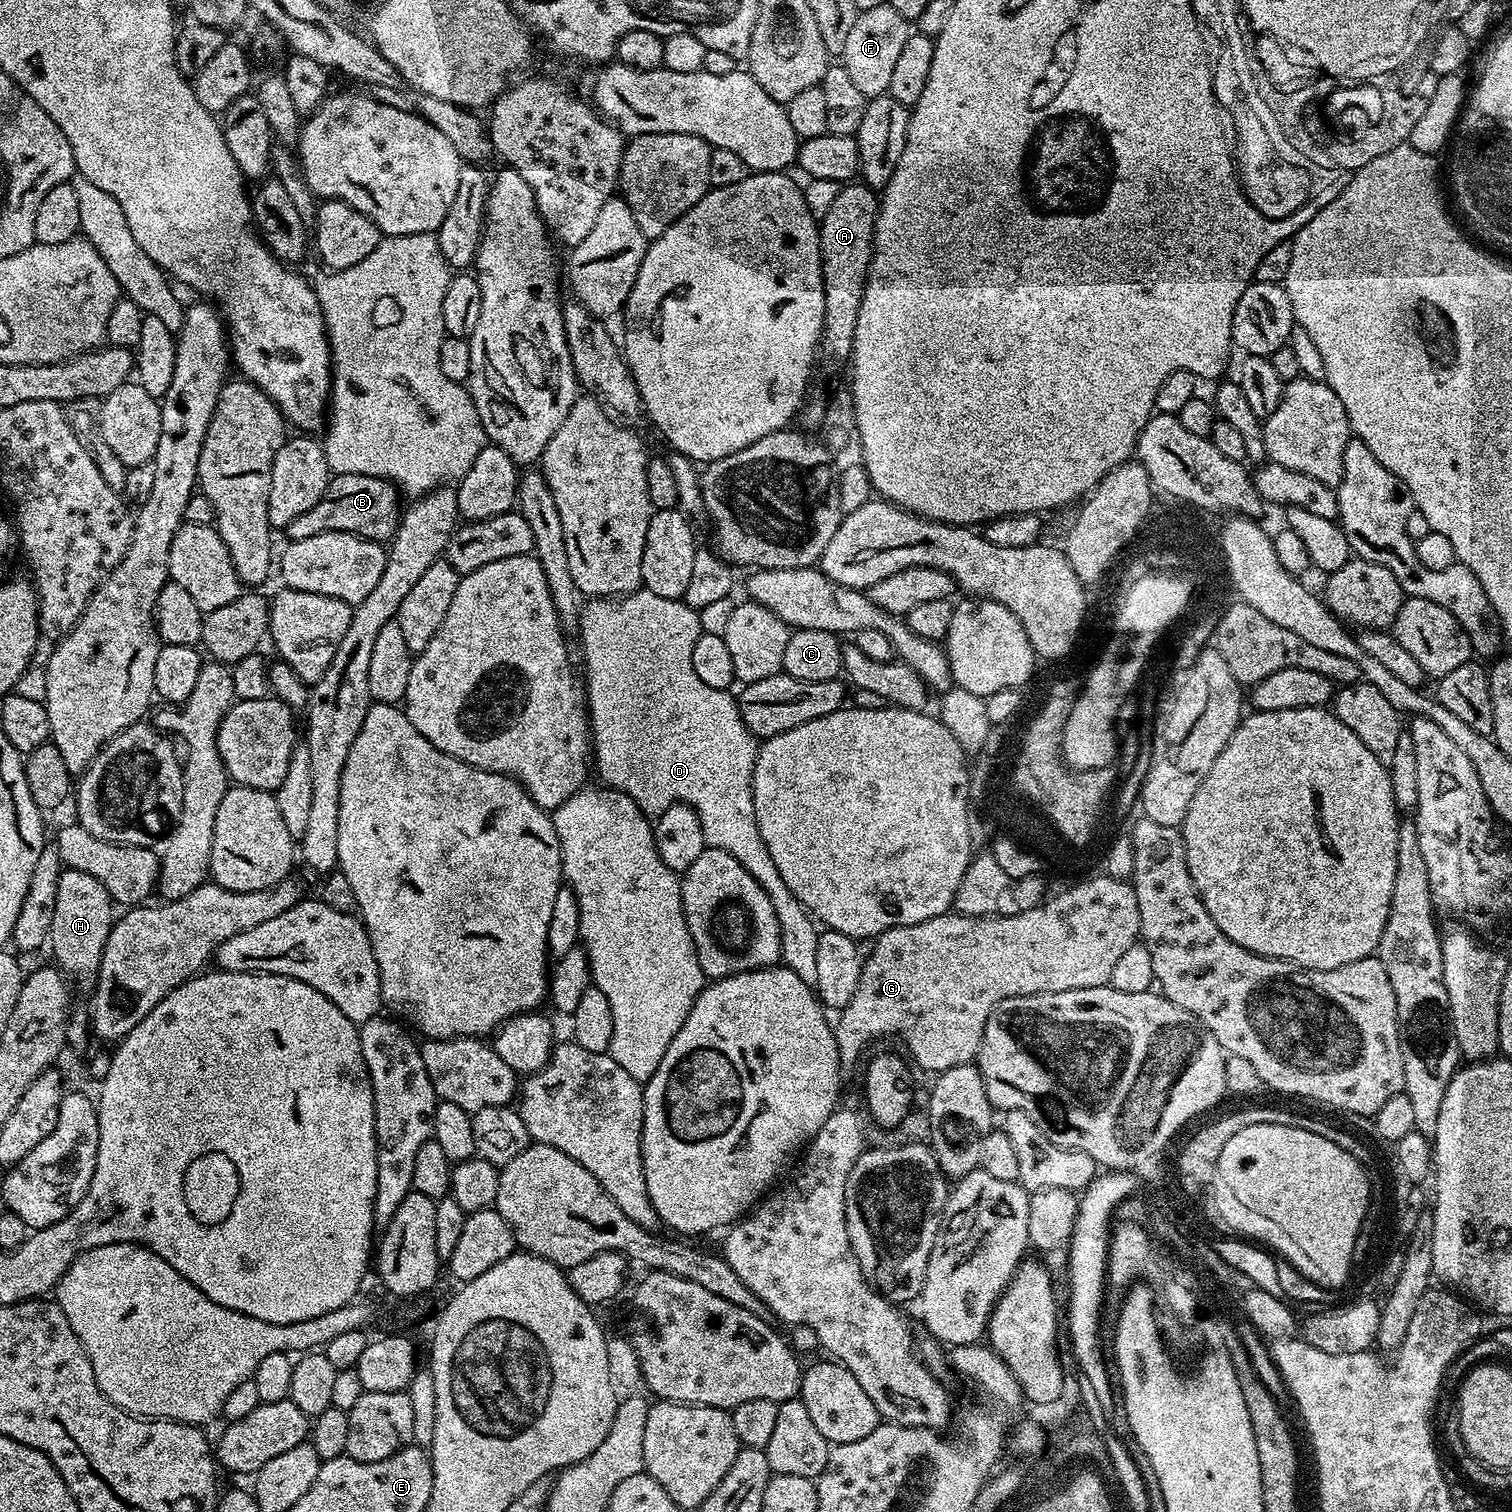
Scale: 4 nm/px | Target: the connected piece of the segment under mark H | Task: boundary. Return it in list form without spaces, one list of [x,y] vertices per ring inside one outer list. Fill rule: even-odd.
[[[65,868],[60,873],[58,894],[54,894],[54,922],[50,922],[47,943],[50,948],[52,944],[55,967],[73,985],[76,983],[80,988],[95,989],[104,947],[114,923],[112,908],[112,895],[102,882],[98,882],[98,878],[90,878],[90,874],[82,874],[82,870],[73,868]]]

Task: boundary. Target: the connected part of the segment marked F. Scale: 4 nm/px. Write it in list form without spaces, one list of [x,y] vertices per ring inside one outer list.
[[[886,2],[873,8],[857,11],[854,26],[846,38],[846,46],[842,53],[842,63],[846,74],[850,74],[854,86],[862,90],[866,97],[883,96],[890,86],[890,78],[894,65],[900,57],[902,46],[906,46],[906,38],[910,35],[910,22],[894,10]]]

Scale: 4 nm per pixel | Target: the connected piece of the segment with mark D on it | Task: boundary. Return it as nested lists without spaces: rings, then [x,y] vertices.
[[[641,587],[639,590],[629,592],[627,596],[619,598],[592,598],[583,605],[580,614],[580,631],[578,641],[584,647],[584,672],[588,675],[588,700],[586,696],[586,707],[590,713],[590,736],[594,741],[594,768],[600,771],[600,776],[605,785],[609,788],[617,788],[619,792],[624,792],[644,812],[645,816],[655,818],[662,815],[667,808],[675,804],[688,804],[698,814],[698,822],[702,826],[705,845],[709,848],[726,850],[726,854],[731,854],[733,858],[738,858],[742,862],[742,867],[750,873],[750,878],[766,890],[766,898],[770,898],[770,906],[774,910],[774,918],[780,927],[780,959],[783,967],[794,970],[802,982],[815,985],[818,982],[816,972],[816,952],[818,951],[818,924],[813,917],[808,915],[802,902],[790,894],[790,886],[782,879],[782,874],[778,874],[778,866],[774,866],[774,858],[770,858],[770,850],[766,850],[766,842],[762,842],[762,834],[758,830],[758,822],[754,814],[754,798],[752,797],[752,775],[754,774],[754,762],[756,761],[756,750],[758,747],[757,737],[742,722],[742,714],[736,705],[737,697],[728,690],[714,690],[706,686],[694,674],[694,662],[690,662],[694,654],[694,642],[698,642],[700,637],[700,613],[697,609],[688,607],[687,604],[678,600],[667,600],[658,598],[658,594],[651,592],[649,588]]]

